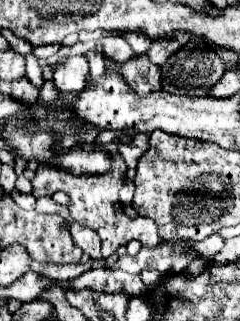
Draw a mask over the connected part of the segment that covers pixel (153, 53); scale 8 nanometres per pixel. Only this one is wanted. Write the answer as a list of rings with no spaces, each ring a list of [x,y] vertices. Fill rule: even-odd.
[[[171,39],[171,41],[155,41],[155,43],[151,45],[151,49],[147,51],[149,59],[151,59],[155,65],[163,67],[163,65],[167,63],[167,59],[169,59],[173,53],[177,53],[177,51],[171,51],[175,43],[179,43],[179,41],[175,41],[175,39]]]

